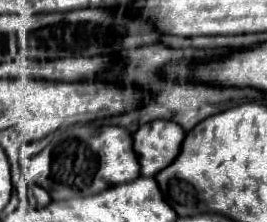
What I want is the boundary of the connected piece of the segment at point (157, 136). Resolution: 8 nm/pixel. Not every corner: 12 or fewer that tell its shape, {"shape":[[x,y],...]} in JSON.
{"shape":[[165,119],[133,135],[141,175],[153,177],[179,155],[185,131]]}

